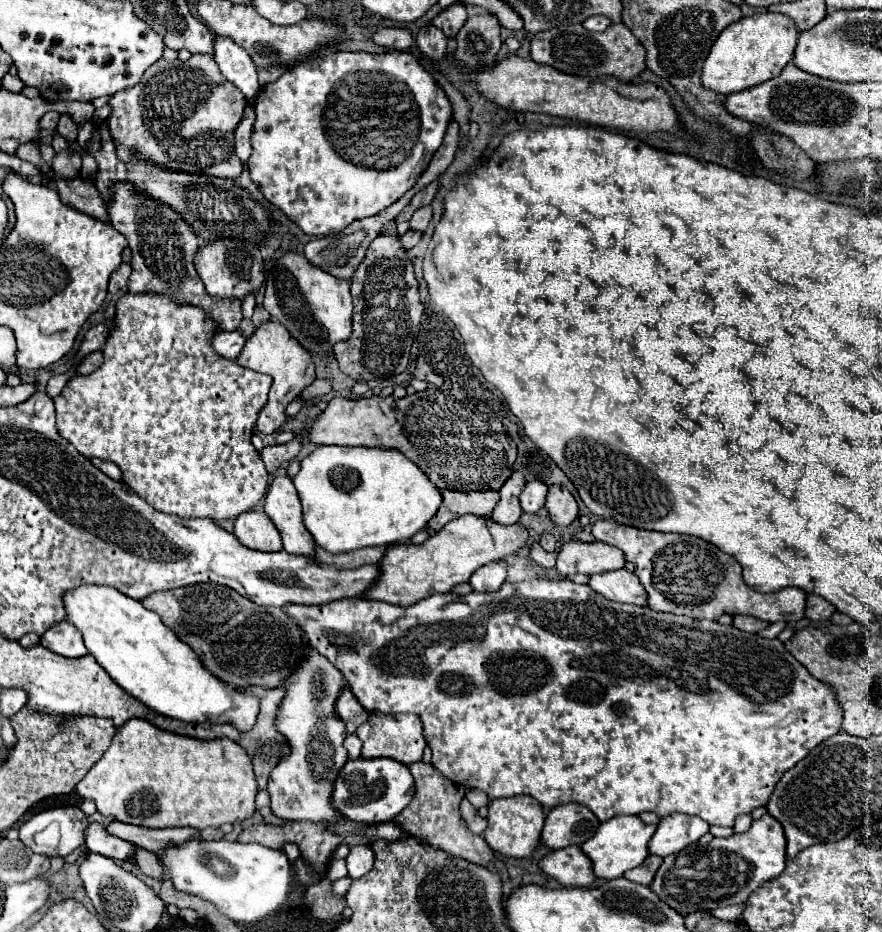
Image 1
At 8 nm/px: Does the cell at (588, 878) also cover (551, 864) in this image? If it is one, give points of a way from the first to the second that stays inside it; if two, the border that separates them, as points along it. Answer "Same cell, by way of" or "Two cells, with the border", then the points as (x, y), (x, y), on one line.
Same cell, by way of (567, 876), (550, 865)

